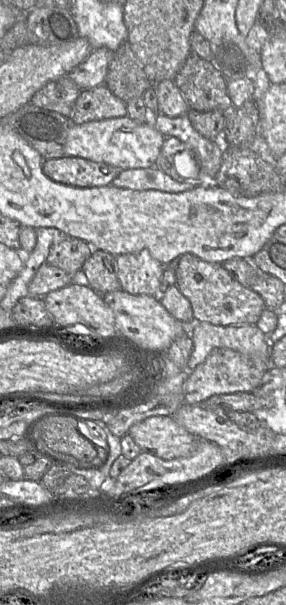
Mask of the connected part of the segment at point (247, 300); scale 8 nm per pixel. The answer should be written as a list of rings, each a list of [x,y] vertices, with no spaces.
[[[183,254],[171,265],[176,272],[176,285],[191,303],[195,322],[214,325],[256,325],[266,308],[262,297],[235,280],[222,264],[207,262],[193,254]]]

